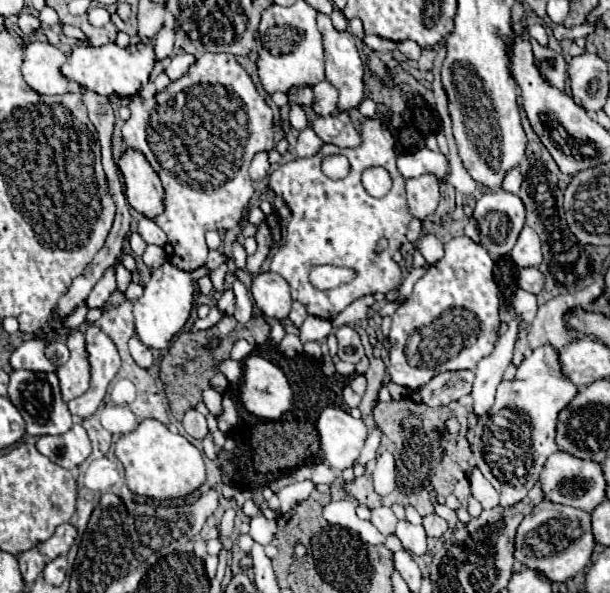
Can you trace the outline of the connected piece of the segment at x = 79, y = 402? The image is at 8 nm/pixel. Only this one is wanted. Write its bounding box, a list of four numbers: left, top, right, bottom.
[67,324,121,418]

